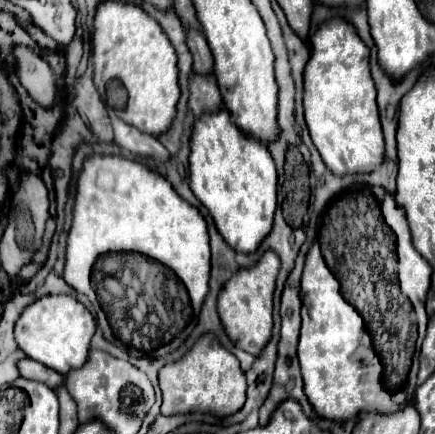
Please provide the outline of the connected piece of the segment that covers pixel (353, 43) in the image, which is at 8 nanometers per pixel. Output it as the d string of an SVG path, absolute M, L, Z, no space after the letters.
M331 19L311 37L311 59L305 67L305 121L311 139L333 175L371 173L383 159L383 131L375 107L375 85L369 73L369 49L357 37L355 29Z

